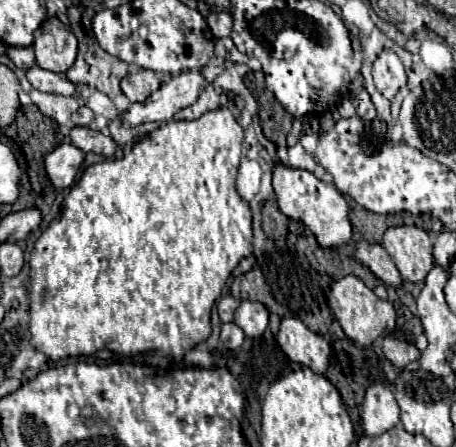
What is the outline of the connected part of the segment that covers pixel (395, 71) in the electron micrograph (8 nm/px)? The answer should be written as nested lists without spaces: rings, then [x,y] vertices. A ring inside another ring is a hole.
[[[385,49],[373,63],[373,79],[379,93],[387,99],[393,99],[395,93],[407,85],[403,63],[391,49]]]

